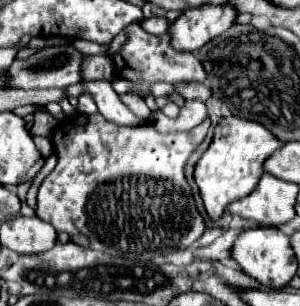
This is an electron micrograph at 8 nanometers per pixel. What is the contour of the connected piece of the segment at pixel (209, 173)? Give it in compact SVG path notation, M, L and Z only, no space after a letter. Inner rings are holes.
M237 116L223 118L217 128L209 150L201 156L195 166L195 182L201 190L201 198L211 220L221 218L227 204L249 196L265 174L263 162L281 148L281 142L261 124L253 120L241 120Z

